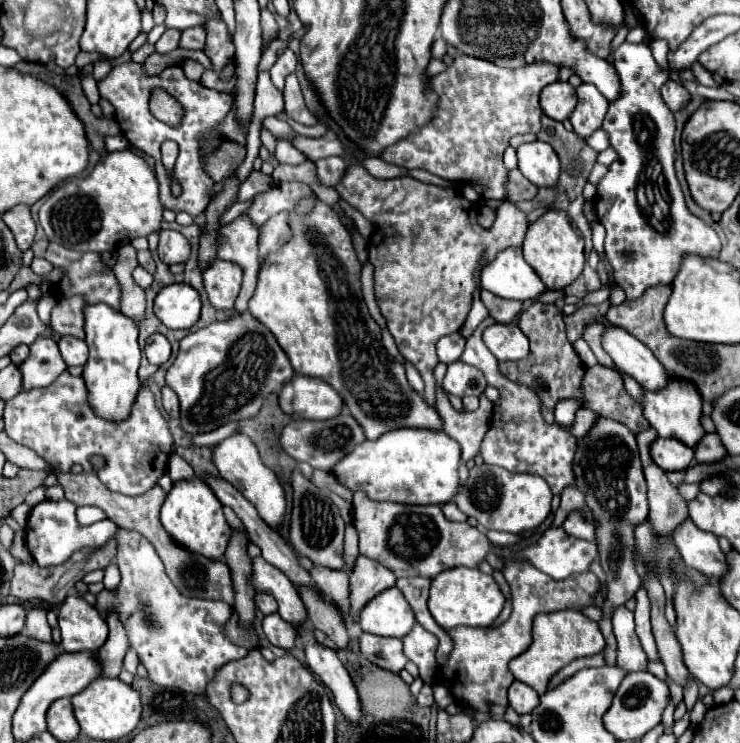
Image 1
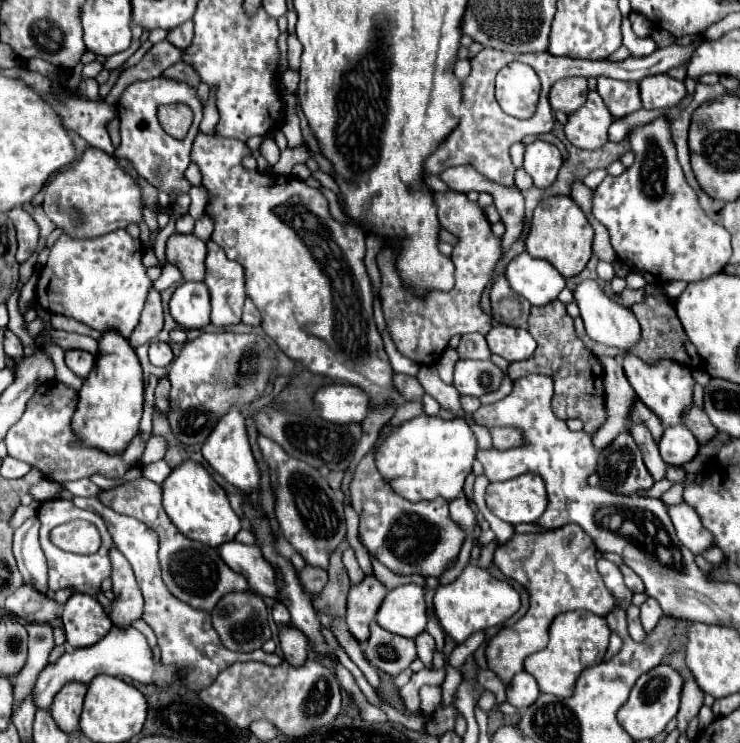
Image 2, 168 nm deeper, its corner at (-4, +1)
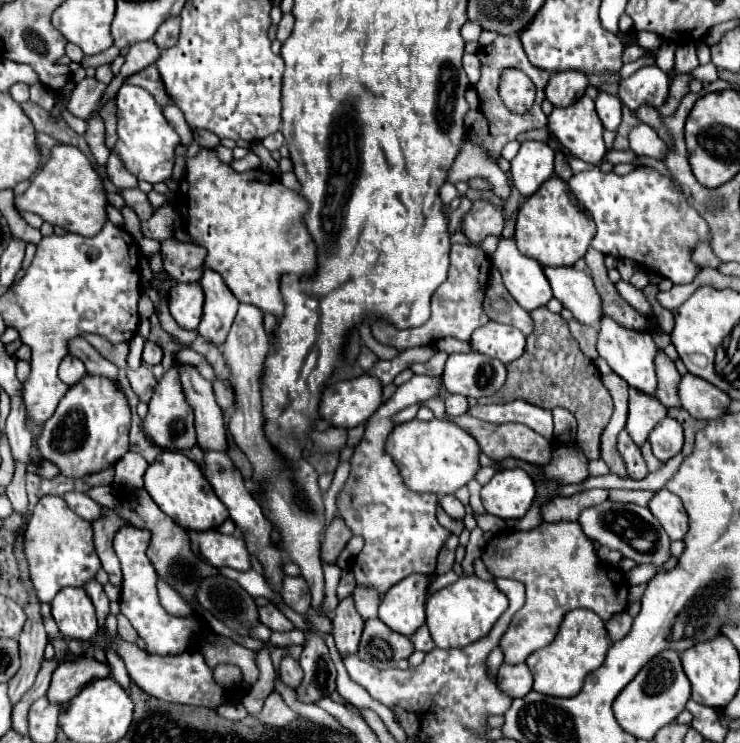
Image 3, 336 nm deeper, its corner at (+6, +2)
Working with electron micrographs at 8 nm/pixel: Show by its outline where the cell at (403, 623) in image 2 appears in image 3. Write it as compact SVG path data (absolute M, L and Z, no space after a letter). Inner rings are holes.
M412 574L398 582L384 594L378 618L392 630L404 636L412 636L416 628L424 624L424 602L426 602L428 576Z

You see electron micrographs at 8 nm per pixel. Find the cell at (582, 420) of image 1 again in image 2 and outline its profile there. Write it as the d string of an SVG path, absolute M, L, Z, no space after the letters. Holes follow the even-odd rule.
M600 357L600 361L604 367L608 421L592 435L592 443L598 451L606 449L616 439L616 435L628 431L630 409L636 403L634 399L638 399L622 371L622 365L612 357Z

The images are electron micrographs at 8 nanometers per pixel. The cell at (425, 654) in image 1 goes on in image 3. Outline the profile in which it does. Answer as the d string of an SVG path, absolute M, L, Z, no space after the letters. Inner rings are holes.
M420 626L412 636L410 636L412 644L414 644L414 650L420 650L420 652L428 652L434 648L432 644L432 638L430 638L430 632L426 626Z

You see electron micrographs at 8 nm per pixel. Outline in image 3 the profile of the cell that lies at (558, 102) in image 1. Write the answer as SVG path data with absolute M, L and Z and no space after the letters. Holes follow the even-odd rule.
M556 72L546 84L546 100L554 106L564 108L576 102L588 86L588 80L582 72Z

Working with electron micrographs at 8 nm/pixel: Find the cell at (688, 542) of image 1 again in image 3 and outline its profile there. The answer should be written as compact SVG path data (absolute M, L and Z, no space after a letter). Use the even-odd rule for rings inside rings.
M666 488L658 490L656 496L650 500L648 508L658 518L662 528L668 532L670 540L682 540L688 532L688 516L680 502L680 498Z

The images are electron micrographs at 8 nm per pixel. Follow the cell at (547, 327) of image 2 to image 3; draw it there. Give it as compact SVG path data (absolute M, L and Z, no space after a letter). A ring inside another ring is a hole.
M542 306L542 308L532 310L530 316L534 320L534 332L526 338L524 356L508 364L508 378L502 390L496 392L494 396L480 398L478 402L480 404L504 404L504 402L522 398L544 410L566 408L576 416L578 426L580 426L576 434L578 448L588 460L598 460L600 458L600 434L612 416L612 400L600 380L600 372L596 364L588 356L582 354L580 346L576 346L576 340L572 338L568 324L562 320L560 314L554 314L546 306ZM532 364L538 364L542 368L540 382L532 378Z

